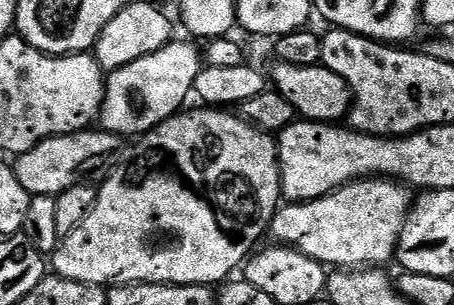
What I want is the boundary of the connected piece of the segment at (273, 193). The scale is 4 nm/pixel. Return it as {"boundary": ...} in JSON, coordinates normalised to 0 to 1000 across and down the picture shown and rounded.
{"boundary":[[[438,348],[432,367],[412,364],[403,361],[374,380],[335,433],[304,449],[295,462],[297,485],[284,489],[280,515],[271,528],[264,521],[242,554],[242,564],[247,561],[244,580],[227,607],[216,607],[209,672],[200,679],[200,698],[152,770],[137,777],[130,810],[110,843],[108,866],[119,902],[145,918],[167,918],[181,931],[211,938],[251,938],[258,931],[454,931],[482,938],[515,895],[509,889],[518,875],[520,889],[544,843],[555,836],[557,816],[573,797],[568,787],[584,774],[597,718],[619,679],[615,489],[608,462],[590,436],[564,420],[562,410],[546,407],[533,380],[515,364],[485,361],[463,348]]]}

